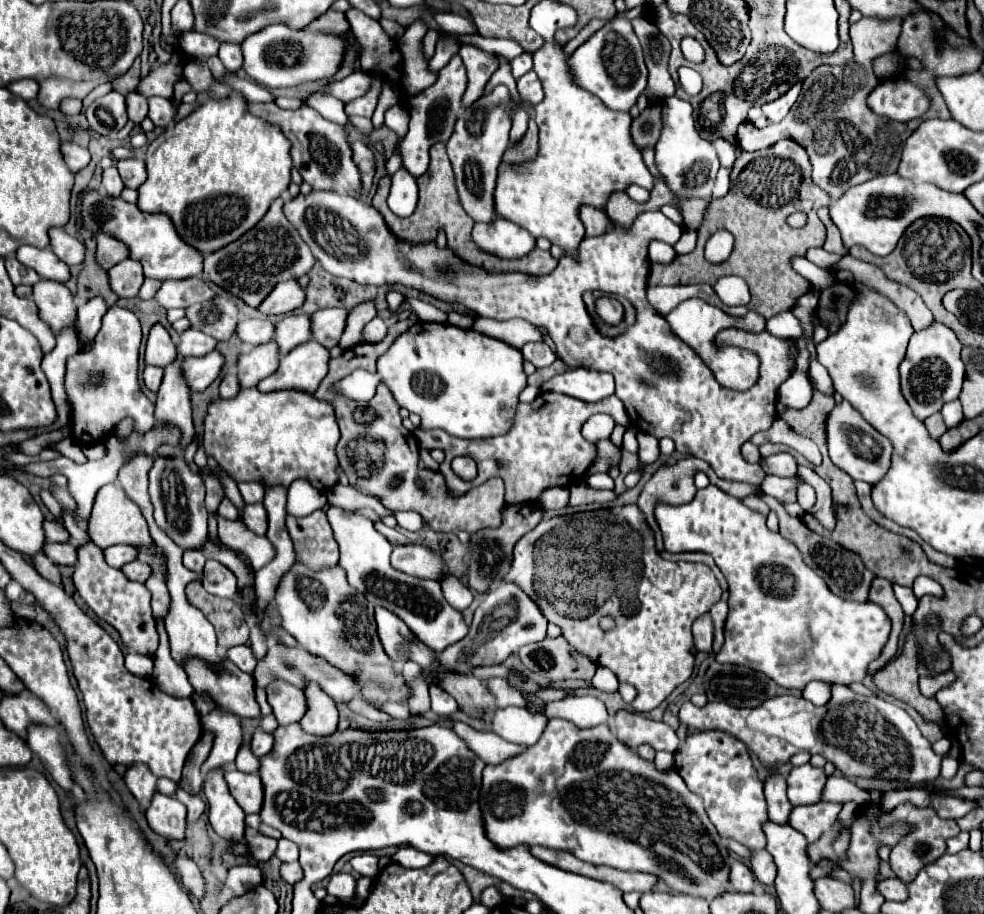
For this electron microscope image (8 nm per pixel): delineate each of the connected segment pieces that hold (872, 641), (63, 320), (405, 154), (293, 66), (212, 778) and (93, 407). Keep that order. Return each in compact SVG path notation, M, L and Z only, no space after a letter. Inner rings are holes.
M712 484L698 490L694 500L682 506L658 502L654 514L662 530L664 550L706 552L714 556L716 566L728 580L730 612L724 624L724 644L720 652L714 654L716 662L752 668L788 690L802 690L812 680L844 686L850 682L862 682L868 664L880 656L890 634L890 618L880 606L872 602L850 602L834 596L826 582L804 564L796 546L766 528L766 516L746 508L742 500L728 496Z
M40 280L34 286L34 294L32 294L36 306L40 308L40 316L48 322L48 326L52 326L56 330L56 334L76 322L76 304L72 300L70 290L62 284L62 282L54 282L54 280Z
M456 54L438 74L438 80L428 88L422 90L420 94L416 94L414 98L410 98L406 102L408 114L410 114L410 130L404 136L404 140L398 144L398 152L402 158L402 168L408 170L414 178L422 176L428 170L428 150L436 140L448 140L452 134L452 126L458 118L458 114L462 112L460 100L462 94L466 90L466 70L464 64L460 60L460 56Z
M268 26L250 34L242 44L242 70L264 88L288 88L304 82L324 82L338 72L344 56L342 38L336 34L288 30L286 26Z
M216 768L204 778L204 794L210 804L208 820L214 832L222 838L242 838L244 836L244 812L228 792L224 780L224 770Z
M112 306L108 308L102 328L94 338L90 350L80 350L66 360L66 396L72 416L72 438L80 444L100 442L114 434L124 418L132 418L132 432L144 434L154 426L154 404L142 394L138 384L138 350L140 350L140 322L134 312Z

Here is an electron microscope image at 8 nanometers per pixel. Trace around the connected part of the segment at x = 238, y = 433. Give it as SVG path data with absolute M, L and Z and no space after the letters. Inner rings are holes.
M256 388L240 390L238 396L230 400L218 400L208 406L204 418L204 438L202 446L208 456L216 458L216 462L226 470L226 474L236 482L258 482L264 488L284 486L288 488L292 480L304 478L310 484L330 484L330 488L338 482L334 472L336 460L336 442L340 438L338 424L334 418L332 406L316 400L312 394L294 392L294 390L278 390L262 394Z

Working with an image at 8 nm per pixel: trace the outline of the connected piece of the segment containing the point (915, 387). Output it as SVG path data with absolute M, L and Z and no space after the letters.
M934 322L934 326L912 334L906 356L900 364L900 380L902 394L908 400L916 418L924 420L930 414L940 412L942 404L958 398L964 382L964 364L960 360L960 348L962 344L956 334L940 322Z

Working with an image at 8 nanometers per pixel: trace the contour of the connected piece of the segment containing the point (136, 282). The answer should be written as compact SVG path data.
M130 258L108 270L108 278L110 278L110 288L116 292L118 298L134 298L144 282L140 262L132 262Z

